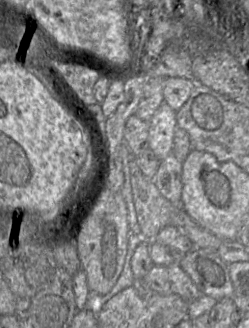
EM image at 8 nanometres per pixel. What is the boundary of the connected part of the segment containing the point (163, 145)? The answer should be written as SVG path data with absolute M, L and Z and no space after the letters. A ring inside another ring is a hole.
M163 102L148 122L148 145L161 161L172 152L174 131L177 127L176 111Z

